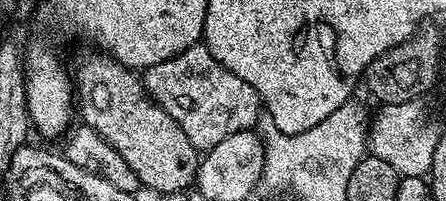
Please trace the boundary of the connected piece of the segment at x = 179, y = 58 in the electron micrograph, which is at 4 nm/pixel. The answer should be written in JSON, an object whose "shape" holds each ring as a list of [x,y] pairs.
{"shape":[[[203,42],[145,69],[142,79],[149,96],[178,122],[199,152],[217,146],[230,134],[255,129],[262,115],[260,96],[254,86],[226,70]]]}

